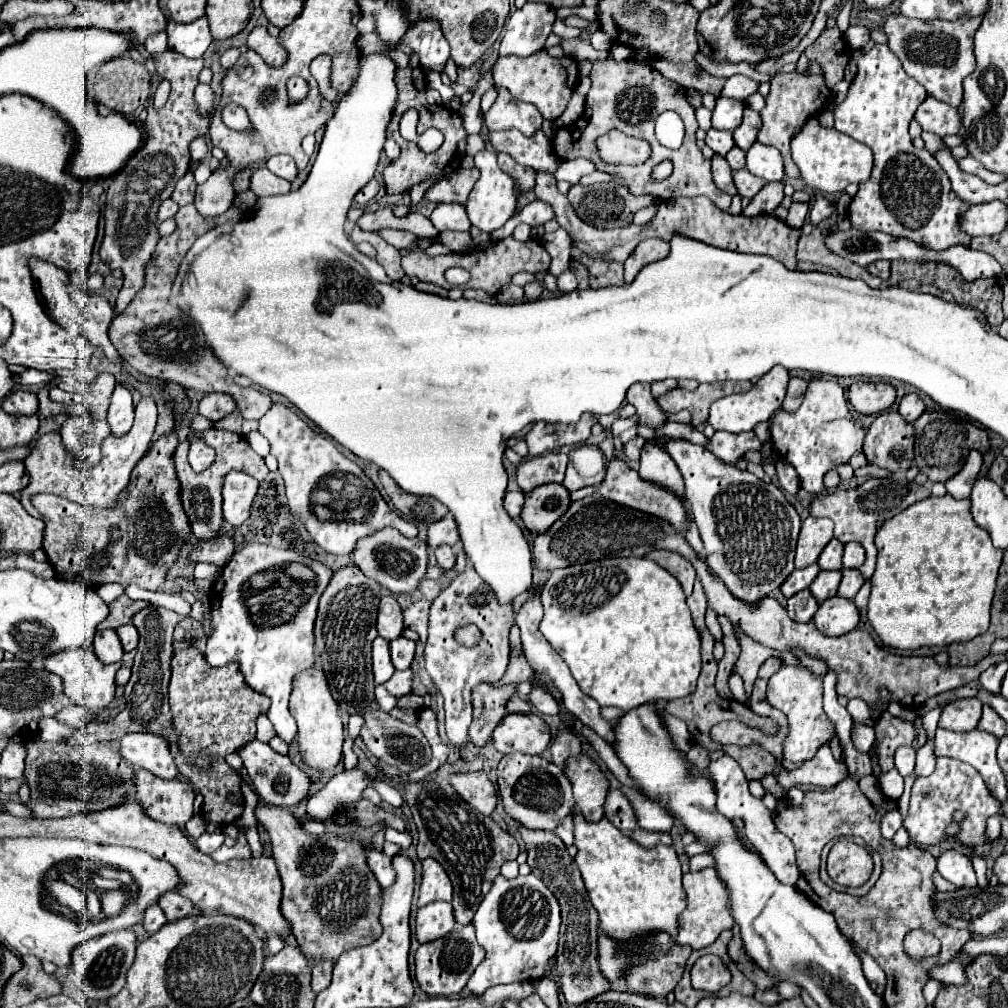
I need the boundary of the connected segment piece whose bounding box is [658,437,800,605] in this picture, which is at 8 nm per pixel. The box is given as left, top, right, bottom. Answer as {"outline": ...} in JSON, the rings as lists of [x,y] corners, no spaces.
{"outline":[[[674,437],[658,439],[684,477],[684,495],[704,541],[708,567],[724,581],[736,599],[756,605],[794,571],[800,515],[774,483],[760,481],[750,471],[722,463],[706,451],[706,447]]]}

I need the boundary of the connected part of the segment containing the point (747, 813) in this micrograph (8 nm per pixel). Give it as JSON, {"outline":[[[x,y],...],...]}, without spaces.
{"outline":[[[724,755],[716,761],[712,761],[708,765],[708,769],[704,771],[704,775],[714,783],[718,813],[722,813],[724,817],[740,817],[744,821],[744,833],[746,833],[748,841],[760,851],[764,863],[770,867],[770,871],[776,875],[776,879],[784,885],[796,885],[798,867],[796,867],[796,857],[794,857],[794,845],[790,843],[790,839],[786,839],[786,835],[782,835],[776,829],[776,825],[772,821],[772,813],[764,807],[764,803],[748,791],[748,781],[742,775],[742,769],[738,767],[738,763],[732,757]]]}

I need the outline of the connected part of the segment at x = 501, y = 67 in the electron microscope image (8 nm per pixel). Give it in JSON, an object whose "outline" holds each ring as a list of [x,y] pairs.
{"outline":[[[540,49],[530,57],[516,57],[516,55],[500,57],[492,69],[492,75],[496,87],[508,89],[510,95],[518,101],[532,103],[546,121],[554,121],[564,113],[574,93],[574,85],[578,79],[578,63],[566,55],[554,59],[546,53],[546,49]]]}

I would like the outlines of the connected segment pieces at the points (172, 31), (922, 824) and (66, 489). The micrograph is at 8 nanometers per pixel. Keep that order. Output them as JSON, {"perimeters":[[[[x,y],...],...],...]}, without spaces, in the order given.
{"perimeters":[[[[206,17],[194,23],[168,23],[166,33],[168,33],[168,49],[178,51],[180,55],[190,59],[202,57],[212,43]]],[[[938,757],[936,759],[936,771],[930,777],[918,777],[912,795],[910,795],[910,807],[908,807],[908,817],[904,819],[904,827],[908,829],[910,837],[918,845],[938,845],[944,841],[944,829],[952,823],[952,813],[956,809],[962,809],[968,813],[968,819],[960,823],[962,831],[958,839],[964,845],[970,847],[984,847],[992,845],[984,841],[984,829],[986,829],[986,819],[994,813],[1000,811],[1000,803],[990,797],[990,791],[986,789],[982,777],[978,771],[958,759],[950,757]]],[[[142,397],[134,411],[136,411],[136,417],[134,417],[134,425],[132,425],[130,433],[126,433],[126,437],[122,437],[122,439],[114,439],[112,435],[108,435],[102,443],[102,455],[104,455],[102,461],[94,469],[88,469],[88,471],[74,469],[74,459],[66,453],[60,433],[40,435],[36,439],[32,453],[24,459],[24,465],[30,473],[30,483],[22,491],[22,499],[20,499],[24,509],[32,517],[38,519],[38,509],[32,505],[32,497],[38,491],[50,491],[50,493],[64,497],[68,501],[74,501],[78,505],[90,505],[90,507],[100,507],[100,509],[114,507],[118,501],[118,495],[130,483],[132,469],[142,459],[142,455],[148,451],[150,439],[152,439],[152,433],[156,427],[156,401],[154,401],[154,397]]]]}

